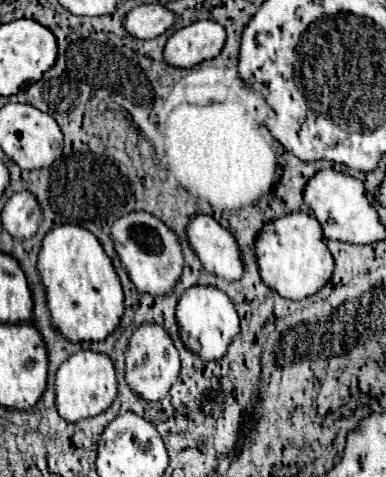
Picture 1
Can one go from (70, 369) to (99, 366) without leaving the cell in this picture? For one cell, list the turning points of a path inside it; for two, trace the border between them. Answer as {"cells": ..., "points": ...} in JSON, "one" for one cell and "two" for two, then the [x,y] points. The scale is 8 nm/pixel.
{"cells":"one","points":[[84,369]]}

